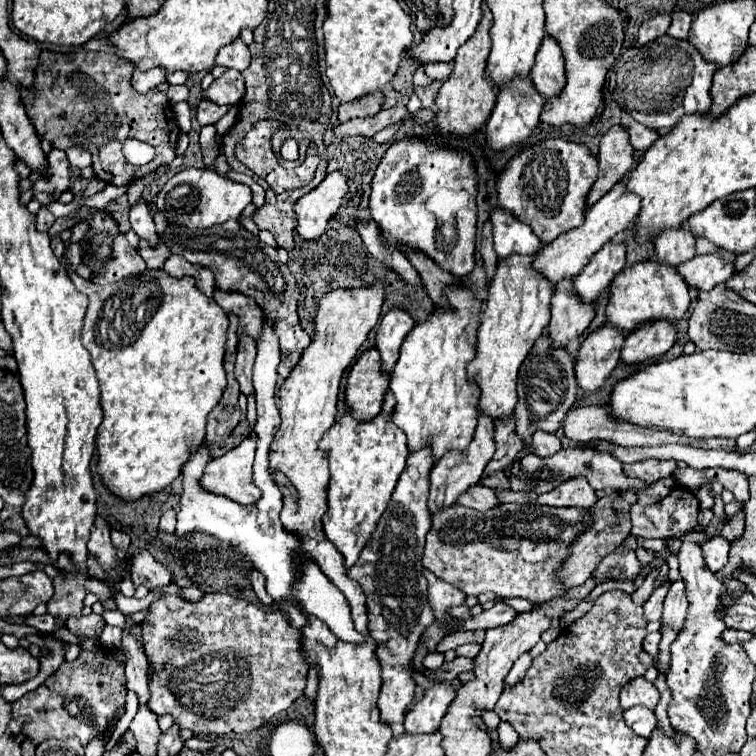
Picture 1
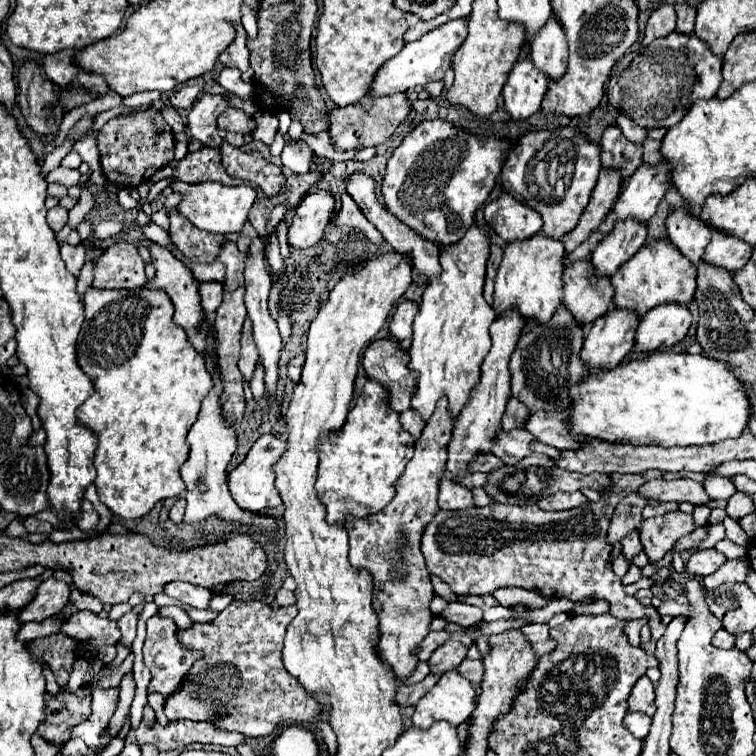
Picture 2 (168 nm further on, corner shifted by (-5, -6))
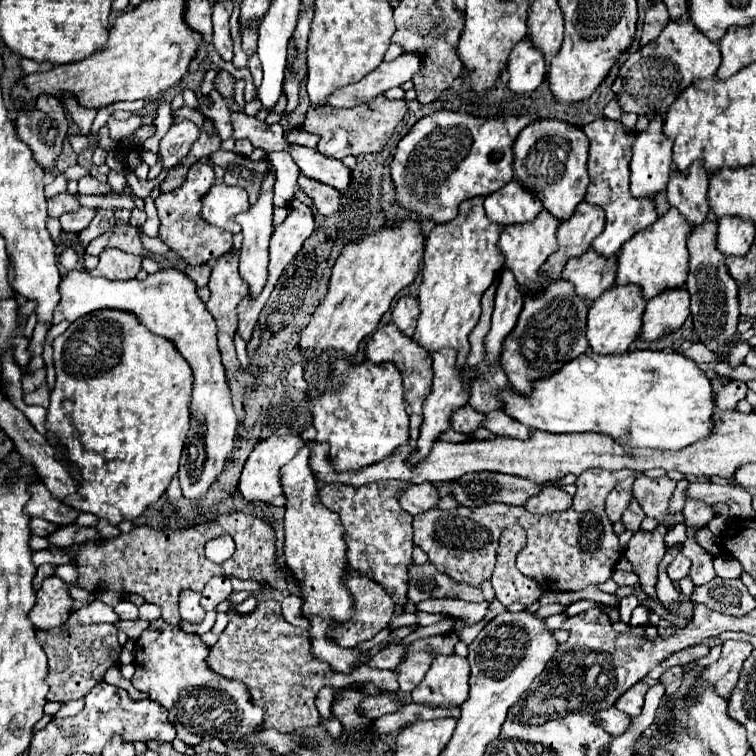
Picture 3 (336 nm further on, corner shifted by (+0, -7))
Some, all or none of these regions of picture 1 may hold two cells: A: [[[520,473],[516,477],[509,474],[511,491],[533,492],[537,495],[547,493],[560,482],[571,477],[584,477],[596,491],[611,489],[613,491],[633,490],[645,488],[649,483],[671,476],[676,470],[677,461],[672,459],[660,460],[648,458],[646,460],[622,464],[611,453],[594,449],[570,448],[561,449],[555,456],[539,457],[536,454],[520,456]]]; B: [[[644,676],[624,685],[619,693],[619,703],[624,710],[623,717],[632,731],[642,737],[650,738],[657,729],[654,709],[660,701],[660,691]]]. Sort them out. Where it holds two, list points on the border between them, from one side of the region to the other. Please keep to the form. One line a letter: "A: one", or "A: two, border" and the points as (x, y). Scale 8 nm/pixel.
A: two, border (623, 464), (622, 469), (628, 476), (643, 480), (646, 484)
B: two, border (624, 710), (637, 705), (643, 705), (653, 710)

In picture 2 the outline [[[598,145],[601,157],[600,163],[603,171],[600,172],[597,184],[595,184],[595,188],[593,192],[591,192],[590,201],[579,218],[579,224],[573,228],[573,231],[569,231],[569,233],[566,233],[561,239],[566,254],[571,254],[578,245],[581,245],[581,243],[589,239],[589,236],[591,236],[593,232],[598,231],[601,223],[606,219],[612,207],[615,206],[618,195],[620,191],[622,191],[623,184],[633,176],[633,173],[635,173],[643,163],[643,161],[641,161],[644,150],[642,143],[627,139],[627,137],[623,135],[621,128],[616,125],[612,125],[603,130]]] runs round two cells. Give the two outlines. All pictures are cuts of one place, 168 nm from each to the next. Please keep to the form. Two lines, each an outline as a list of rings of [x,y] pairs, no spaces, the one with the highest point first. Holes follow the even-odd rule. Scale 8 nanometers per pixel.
[[[616,125],[603,130],[598,145],[603,171],[613,169],[618,172],[622,184],[625,184],[643,163],[642,143],[627,139]]]
[[[613,169],[600,172],[597,184],[591,192],[590,201],[579,218],[579,224],[561,239],[566,254],[571,254],[578,245],[589,239],[593,232],[598,231],[601,223],[615,206],[622,186],[618,172],[614,172]]]

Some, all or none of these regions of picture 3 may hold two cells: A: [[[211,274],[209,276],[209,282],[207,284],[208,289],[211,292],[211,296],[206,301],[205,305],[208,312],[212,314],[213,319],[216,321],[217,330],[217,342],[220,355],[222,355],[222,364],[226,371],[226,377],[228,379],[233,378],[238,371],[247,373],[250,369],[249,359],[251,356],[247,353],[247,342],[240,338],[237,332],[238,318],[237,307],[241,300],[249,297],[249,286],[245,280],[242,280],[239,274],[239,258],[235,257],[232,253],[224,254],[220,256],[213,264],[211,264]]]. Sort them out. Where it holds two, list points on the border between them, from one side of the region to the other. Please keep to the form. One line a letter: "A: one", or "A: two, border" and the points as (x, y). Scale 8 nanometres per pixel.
A: two, border (236, 330), (233, 335), (233, 347), (237, 361), (240, 364), (240, 369)

